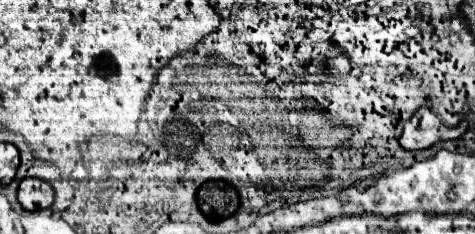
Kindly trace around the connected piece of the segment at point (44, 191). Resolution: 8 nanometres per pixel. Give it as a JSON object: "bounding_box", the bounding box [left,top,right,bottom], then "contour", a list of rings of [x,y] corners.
{"bounding_box":[18,178,54,210],"contour":[[[24,178],[18,188],[18,202],[24,210],[48,208],[54,202],[54,190],[40,178]]]}

